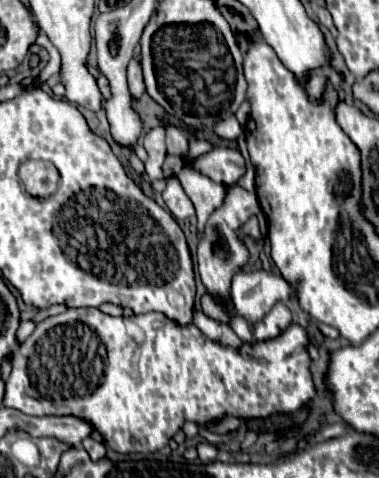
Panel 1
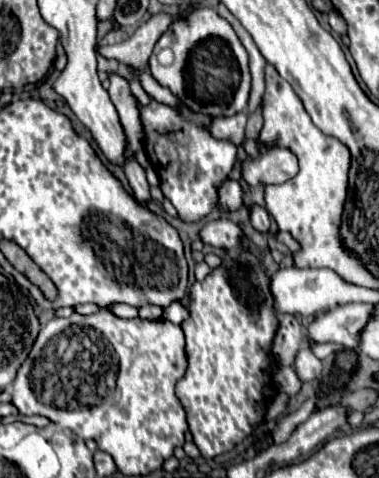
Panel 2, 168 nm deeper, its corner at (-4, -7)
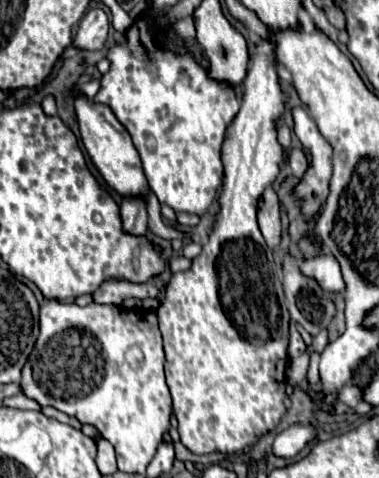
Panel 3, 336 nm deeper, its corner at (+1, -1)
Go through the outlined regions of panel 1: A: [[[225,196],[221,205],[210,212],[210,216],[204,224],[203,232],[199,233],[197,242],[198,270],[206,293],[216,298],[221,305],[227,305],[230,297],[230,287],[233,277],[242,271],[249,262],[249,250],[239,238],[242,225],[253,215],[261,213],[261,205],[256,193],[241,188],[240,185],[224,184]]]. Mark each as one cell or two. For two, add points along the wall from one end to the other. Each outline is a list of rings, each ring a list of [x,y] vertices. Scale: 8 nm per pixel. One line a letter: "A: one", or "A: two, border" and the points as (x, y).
A: one

